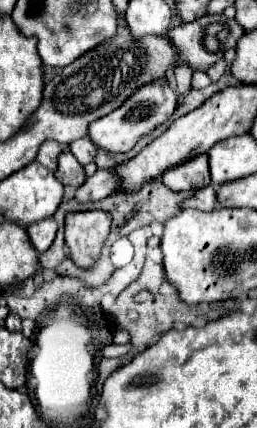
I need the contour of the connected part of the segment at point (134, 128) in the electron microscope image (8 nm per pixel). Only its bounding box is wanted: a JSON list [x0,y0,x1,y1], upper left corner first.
[89,80,177,152]

